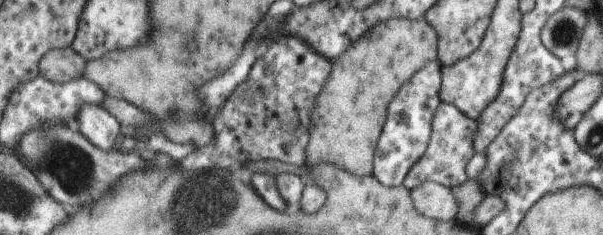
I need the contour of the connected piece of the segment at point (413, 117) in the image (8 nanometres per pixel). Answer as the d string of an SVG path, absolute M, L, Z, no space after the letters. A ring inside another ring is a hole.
M437 60L424 64L399 87L386 109L382 131L379 133L371 165L373 174L383 186L400 186L405 173L426 149L431 132L431 119L442 103L439 94L441 66Z

